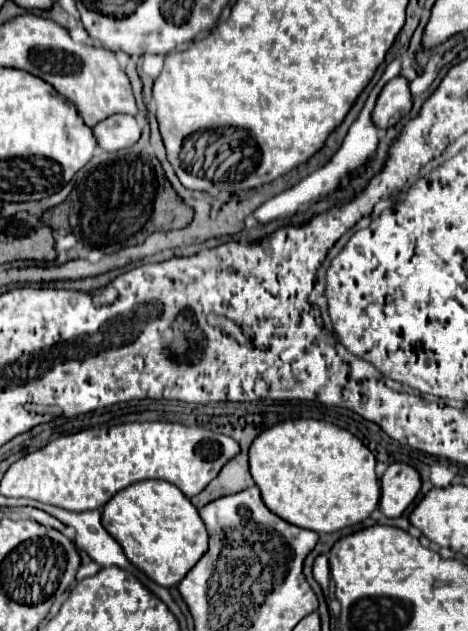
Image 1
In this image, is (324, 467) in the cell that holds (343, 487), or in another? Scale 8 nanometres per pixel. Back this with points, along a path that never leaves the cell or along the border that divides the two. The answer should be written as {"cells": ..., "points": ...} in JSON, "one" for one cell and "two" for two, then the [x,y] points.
{"cells":"one","points":[[331,478]]}

